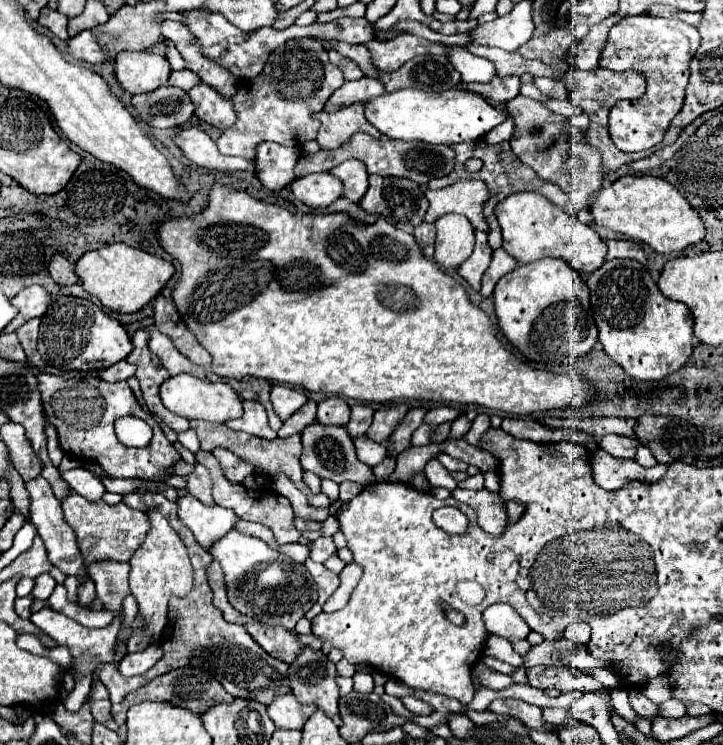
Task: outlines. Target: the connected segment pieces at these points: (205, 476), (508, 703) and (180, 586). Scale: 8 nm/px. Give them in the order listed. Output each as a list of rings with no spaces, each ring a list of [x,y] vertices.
[[[193,465],[193,473],[185,477],[187,485],[185,489],[197,497],[201,503],[205,505],[213,505],[213,497],[211,497],[211,489],[213,489],[213,481],[209,477],[209,471],[203,465]]]
[[[495,699],[491,705],[489,705],[489,711],[495,711],[495,713],[507,713],[511,717],[517,717],[521,719],[527,727],[531,729],[545,729],[543,727],[543,717],[541,717],[541,709],[539,707],[533,707],[533,705],[527,705],[523,701],[517,701],[517,699]]]
[[[151,511],[149,521],[151,521],[151,531],[147,533],[145,543],[135,551],[135,555],[129,561],[131,563],[131,577],[129,577],[131,593],[137,599],[141,617],[145,619],[145,627],[129,639],[127,649],[131,653],[147,649],[151,643],[155,643],[161,637],[161,633],[169,621],[167,603],[169,603],[171,595],[185,597],[193,585],[193,571],[191,571],[189,555],[185,551],[181,537],[173,531],[173,527],[167,523],[167,519],[163,515]]]

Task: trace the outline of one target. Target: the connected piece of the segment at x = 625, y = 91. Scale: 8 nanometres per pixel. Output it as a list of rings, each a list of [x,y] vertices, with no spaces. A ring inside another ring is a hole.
[[[569,67],[567,73],[565,73],[565,79],[569,79],[569,89],[571,89],[571,97],[573,97],[573,103],[591,119],[591,125],[589,129],[585,131],[585,141],[593,147],[597,147],[597,151],[601,151],[601,167],[605,173],[609,171],[619,171],[619,167],[631,163],[631,161],[637,161],[637,159],[643,159],[647,155],[653,153],[653,149],[649,151],[643,151],[643,153],[623,153],[619,151],[611,137],[609,137],[609,123],[607,123],[607,115],[611,111],[611,107],[621,101],[621,99],[635,99],[635,97],[641,97],[645,93],[645,77],[641,73],[635,73],[635,71],[625,71],[625,73],[613,73],[609,69],[593,69],[593,71],[579,71],[575,67]]]

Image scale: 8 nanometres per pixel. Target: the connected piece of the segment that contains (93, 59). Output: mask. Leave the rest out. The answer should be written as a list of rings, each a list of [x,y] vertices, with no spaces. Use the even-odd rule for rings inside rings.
[[[81,31],[79,35],[67,39],[67,49],[69,49],[69,55],[77,61],[85,61],[85,63],[105,63],[107,61],[107,53],[95,41],[91,31]]]

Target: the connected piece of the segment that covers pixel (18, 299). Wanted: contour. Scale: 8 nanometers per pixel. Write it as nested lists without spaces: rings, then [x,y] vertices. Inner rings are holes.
[[[31,285],[31,287],[25,287],[19,295],[15,295],[11,299],[11,303],[19,309],[17,317],[9,323],[9,327],[5,329],[5,333],[13,333],[17,331],[17,327],[21,327],[25,321],[33,319],[33,317],[41,317],[49,303],[51,303],[51,297],[49,293],[41,287],[41,285]]]

